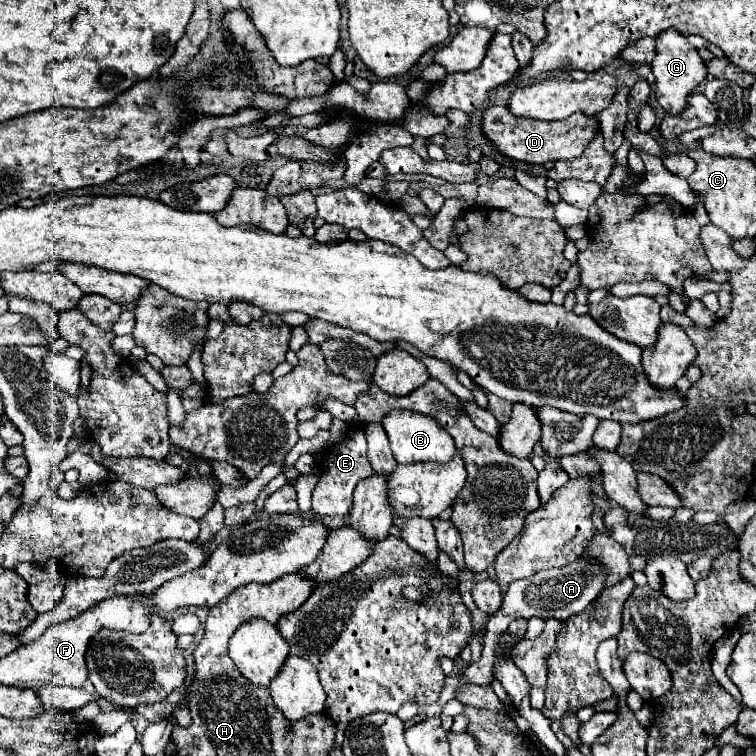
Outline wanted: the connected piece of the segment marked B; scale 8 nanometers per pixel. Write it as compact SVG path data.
M390 411L382 425L384 425L386 433L388 433L394 459L400 465L410 465L410 463L446 465L456 455L454 439L440 425L436 425L434 419L428 419L428 417L420 415L420 413L414 413L414 411Z

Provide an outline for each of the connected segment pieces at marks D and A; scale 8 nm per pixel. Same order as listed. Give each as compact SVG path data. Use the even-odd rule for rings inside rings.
M488 107L482 113L482 135L490 141L490 145L504 157L530 163L530 165L544 165L546 161L560 161L560 159L576 159L580 151L592 141L596 135L598 123L596 119L588 119L588 115L572 115L564 121L546 123L538 119L516 119L508 115L508 107Z
M576 559L574 563L562 567L562 569L552 569L552 571L540 571L528 579L518 579L508 587L508 593L502 601L502 607L490 617L488 627L486 627L486 637L484 637L484 649L482 657L476 663L470 663L466 667L466 679L470 683L486 685L492 681L492 671L494 671L494 651L498 649L500 635L508 629L508 625L516 619L530 619L530 617L540 617L540 619L566 619L574 613L586 611L586 607L596 599L604 585L604 571L596 571L592 563L580 563Z

